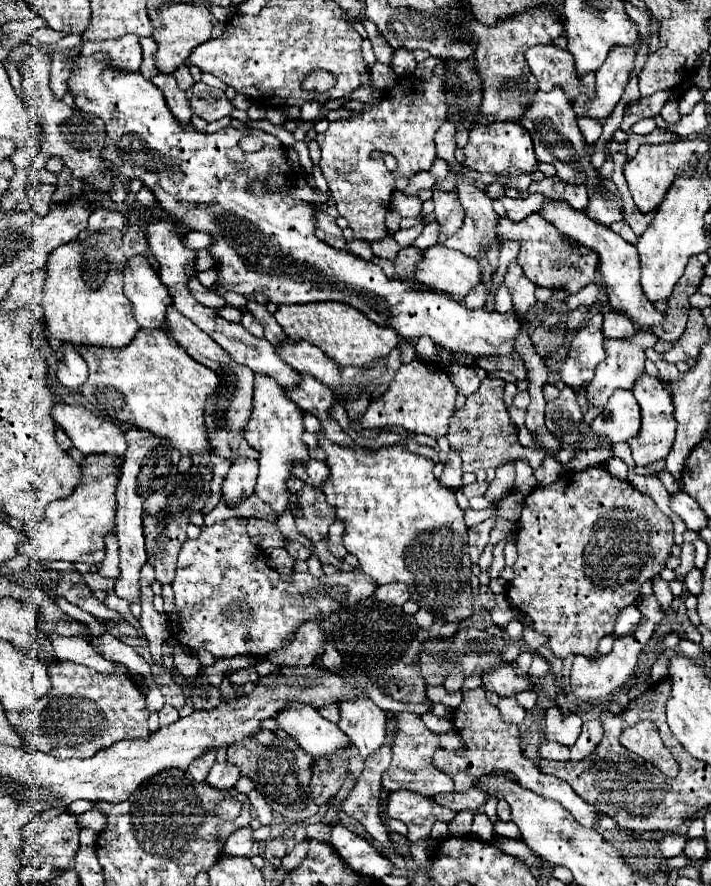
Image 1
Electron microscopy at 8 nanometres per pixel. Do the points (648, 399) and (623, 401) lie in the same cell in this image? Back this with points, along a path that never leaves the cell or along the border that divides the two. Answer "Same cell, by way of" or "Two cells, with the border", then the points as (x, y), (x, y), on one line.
Two cells, with the border (628, 442), (631, 439), (637, 438), (639, 436), (639, 433), (641, 432), (641, 410), (638, 406), (637, 398), (633, 395), (632, 390)

